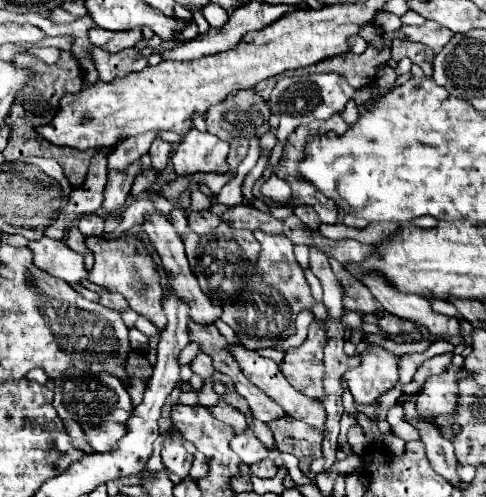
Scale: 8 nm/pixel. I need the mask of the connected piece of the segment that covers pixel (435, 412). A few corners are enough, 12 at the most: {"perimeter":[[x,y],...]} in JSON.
{"perimeter":[[465,368],[429,376],[415,400],[429,422],[455,414]]}

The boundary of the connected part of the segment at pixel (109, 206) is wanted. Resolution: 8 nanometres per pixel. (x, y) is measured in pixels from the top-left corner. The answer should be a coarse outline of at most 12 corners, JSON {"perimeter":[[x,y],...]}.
{"perimeter":[[141,162],[125,172],[109,170],[103,190],[103,216],[121,212]]}

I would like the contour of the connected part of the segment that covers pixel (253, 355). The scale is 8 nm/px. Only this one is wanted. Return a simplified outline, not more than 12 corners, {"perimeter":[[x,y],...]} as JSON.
{"perimeter":[[229,346],[241,372],[289,416],[325,430],[323,404],[297,392],[273,360]]}

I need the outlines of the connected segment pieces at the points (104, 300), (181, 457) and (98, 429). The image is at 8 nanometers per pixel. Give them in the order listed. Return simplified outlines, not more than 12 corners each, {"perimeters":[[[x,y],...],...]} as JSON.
{"perimeters":[[[105,292],[99,300],[103,306],[123,312],[127,300],[117,292]],[[183,438],[163,442],[161,458],[169,472],[189,476],[193,456]],[[81,422],[95,452],[115,448],[125,426]]]}

